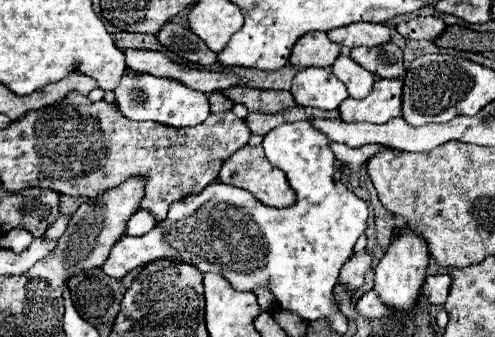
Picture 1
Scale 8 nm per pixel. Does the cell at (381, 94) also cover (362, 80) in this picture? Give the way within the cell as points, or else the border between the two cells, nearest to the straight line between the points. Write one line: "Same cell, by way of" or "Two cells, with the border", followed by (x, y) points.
Two cells, with the border (349, 97), (356, 99), (365, 98), (365, 96), (368, 96), (371, 93), (371, 90), (373, 89), (373, 84), (376, 82), (376, 79)

